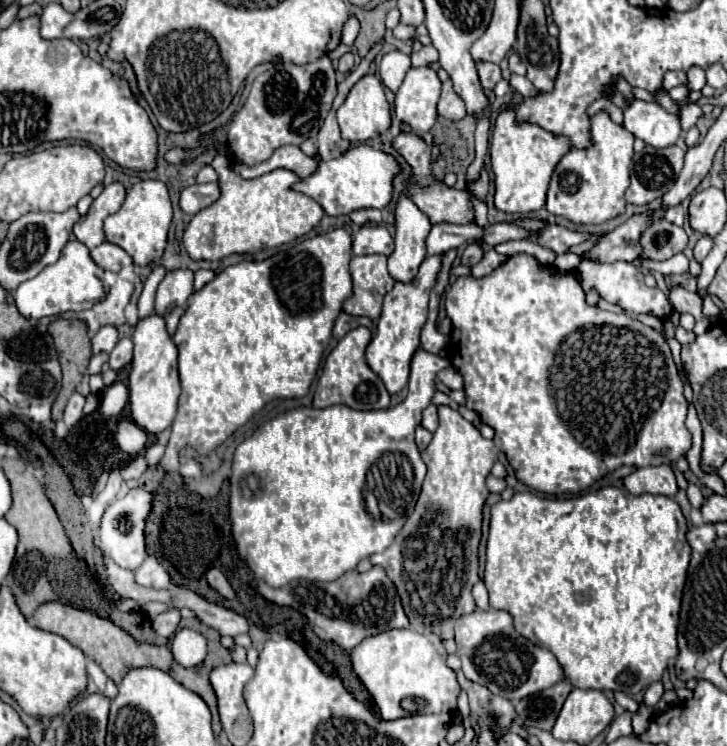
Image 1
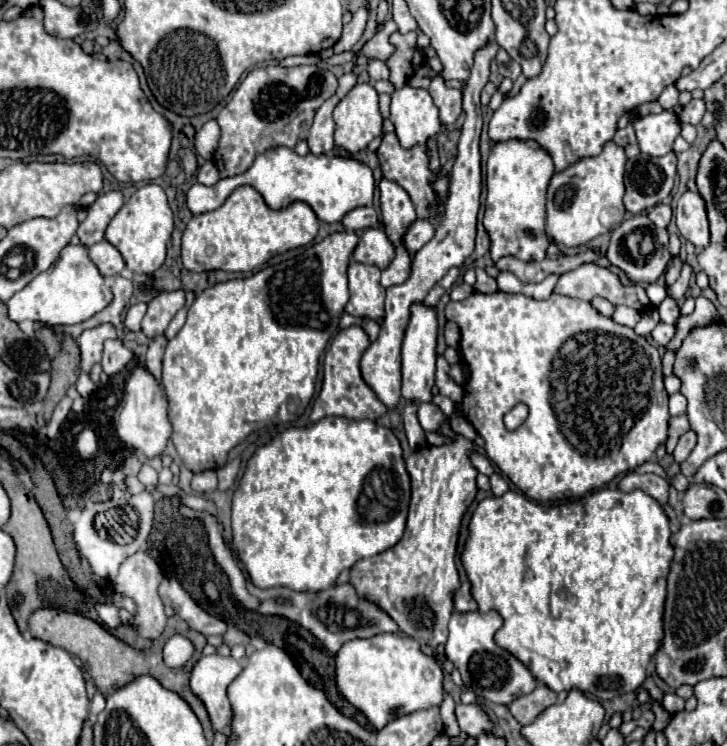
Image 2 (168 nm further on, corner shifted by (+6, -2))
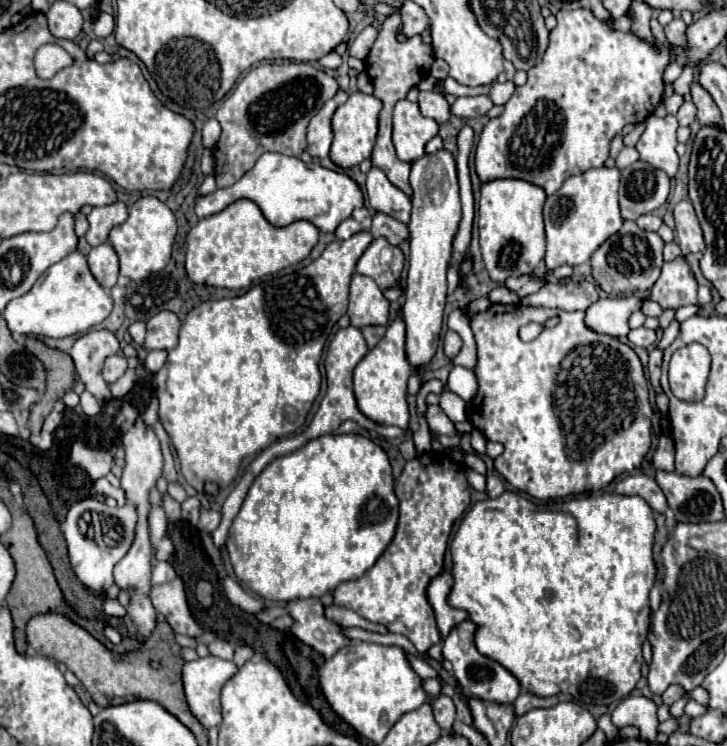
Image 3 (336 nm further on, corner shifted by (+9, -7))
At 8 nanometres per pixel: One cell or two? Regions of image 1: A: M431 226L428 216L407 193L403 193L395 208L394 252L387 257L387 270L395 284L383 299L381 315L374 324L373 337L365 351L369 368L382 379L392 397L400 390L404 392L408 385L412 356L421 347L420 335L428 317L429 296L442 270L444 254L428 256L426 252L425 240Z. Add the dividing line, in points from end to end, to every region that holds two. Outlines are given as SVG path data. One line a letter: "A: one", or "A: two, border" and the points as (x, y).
A: two, border (427, 255), (419, 264), (417, 272), (412, 279), (406, 282), (395, 281)

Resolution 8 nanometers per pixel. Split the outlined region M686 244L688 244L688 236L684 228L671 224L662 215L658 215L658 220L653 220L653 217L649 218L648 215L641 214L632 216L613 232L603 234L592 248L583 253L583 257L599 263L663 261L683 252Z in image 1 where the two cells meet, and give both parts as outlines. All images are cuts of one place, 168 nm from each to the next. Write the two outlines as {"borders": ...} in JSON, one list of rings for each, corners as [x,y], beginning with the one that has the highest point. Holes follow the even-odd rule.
{"borders":[[[[646,214],[632,216],[613,232],[603,234],[592,248],[583,253],[583,257],[599,263],[638,262],[641,256],[639,234],[646,229],[649,221]]],[[[658,215],[658,220],[653,220],[652,217],[646,229],[639,234],[639,260],[668,260],[683,252],[686,244],[688,236],[684,228],[671,224],[662,215]]]]}

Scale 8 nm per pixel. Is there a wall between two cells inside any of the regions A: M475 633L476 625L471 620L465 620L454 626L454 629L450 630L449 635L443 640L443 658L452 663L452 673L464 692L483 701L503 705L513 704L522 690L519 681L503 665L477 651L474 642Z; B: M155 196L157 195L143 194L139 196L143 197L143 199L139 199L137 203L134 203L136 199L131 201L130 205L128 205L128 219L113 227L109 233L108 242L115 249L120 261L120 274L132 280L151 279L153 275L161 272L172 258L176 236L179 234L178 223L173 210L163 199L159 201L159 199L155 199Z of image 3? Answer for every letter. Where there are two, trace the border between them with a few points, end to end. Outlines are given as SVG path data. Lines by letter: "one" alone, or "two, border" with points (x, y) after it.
A: one
B: one

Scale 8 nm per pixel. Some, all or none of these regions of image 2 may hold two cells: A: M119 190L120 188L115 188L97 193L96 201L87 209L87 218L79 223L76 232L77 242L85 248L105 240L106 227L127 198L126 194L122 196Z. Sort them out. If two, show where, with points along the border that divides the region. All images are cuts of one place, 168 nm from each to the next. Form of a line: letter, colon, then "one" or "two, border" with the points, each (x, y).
A: one

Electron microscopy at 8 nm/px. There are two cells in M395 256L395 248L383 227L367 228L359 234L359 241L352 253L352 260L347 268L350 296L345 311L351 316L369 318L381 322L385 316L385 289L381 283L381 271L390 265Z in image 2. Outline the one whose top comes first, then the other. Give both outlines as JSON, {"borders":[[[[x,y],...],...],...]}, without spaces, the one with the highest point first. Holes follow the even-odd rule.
{"borders":[[[[383,227],[367,228],[359,234],[359,241],[352,253],[352,260],[371,264],[385,270],[395,256],[395,248],[390,242]]],[[[351,260],[347,268],[350,296],[345,311],[351,316],[381,322],[385,316],[385,289],[377,266]]]]}

